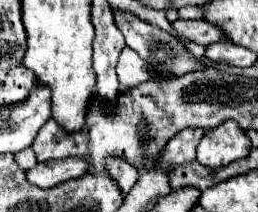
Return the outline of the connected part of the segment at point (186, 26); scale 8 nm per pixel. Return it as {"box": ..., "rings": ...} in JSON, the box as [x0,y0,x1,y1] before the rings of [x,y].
{"box":[172,18,226,46],"rings":[[[178,18],[172,26],[178,30],[180,36],[184,36],[184,38],[196,42],[196,44],[202,44],[202,46],[214,44],[218,40],[226,40],[226,34],[220,26],[204,22],[202,18],[200,20],[182,20],[182,18]]]}

